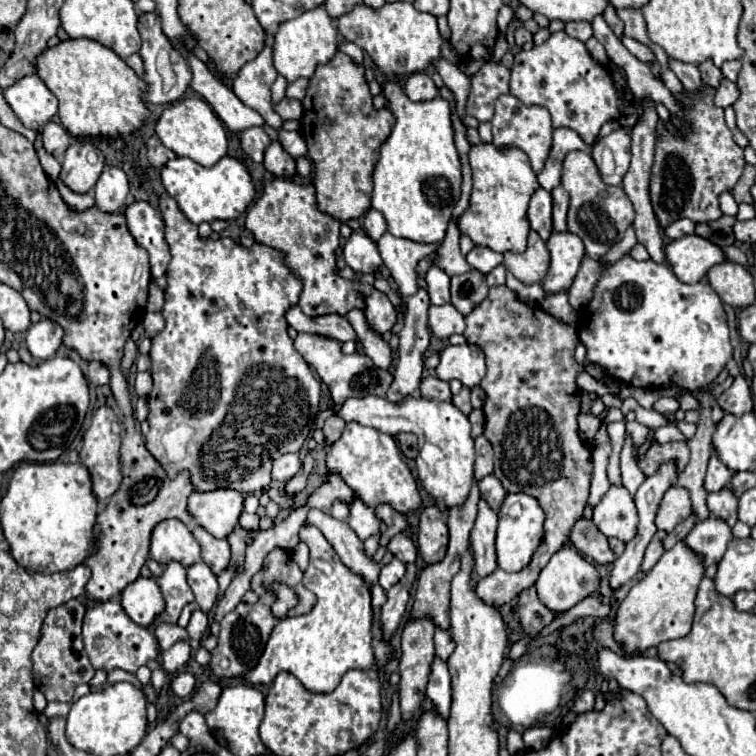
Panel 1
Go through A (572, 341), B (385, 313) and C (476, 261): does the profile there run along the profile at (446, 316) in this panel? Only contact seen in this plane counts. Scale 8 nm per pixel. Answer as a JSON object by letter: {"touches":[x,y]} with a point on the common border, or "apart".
{"A":{"touches":[464,324]},"B":"apart","C":"apart"}

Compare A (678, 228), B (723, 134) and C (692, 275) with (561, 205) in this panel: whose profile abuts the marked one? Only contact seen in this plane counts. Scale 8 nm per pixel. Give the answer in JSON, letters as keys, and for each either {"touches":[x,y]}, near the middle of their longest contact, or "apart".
{"A":"apart","B":"apart","C":"apart"}

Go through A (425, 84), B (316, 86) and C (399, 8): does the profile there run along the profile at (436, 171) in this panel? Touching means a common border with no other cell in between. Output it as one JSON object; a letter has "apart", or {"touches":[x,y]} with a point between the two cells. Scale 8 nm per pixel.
{"A":{"touches":[415,100]},"B":{"touches":[377,154]},"C":{"touches":[390,79]}}

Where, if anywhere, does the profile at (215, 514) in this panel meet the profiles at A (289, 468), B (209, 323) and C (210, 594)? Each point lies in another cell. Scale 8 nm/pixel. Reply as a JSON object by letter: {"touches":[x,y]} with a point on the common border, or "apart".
{"A":"apart","B":{"touches":[221,488]},"C":"apart"}

